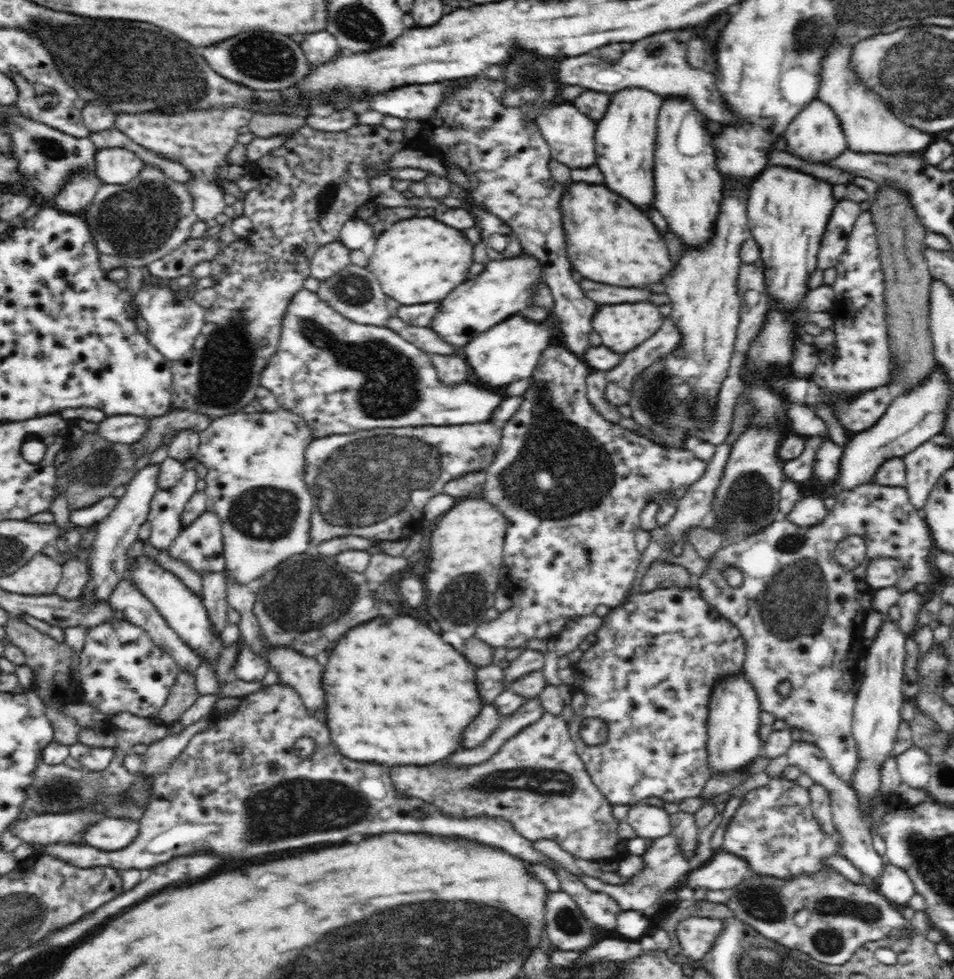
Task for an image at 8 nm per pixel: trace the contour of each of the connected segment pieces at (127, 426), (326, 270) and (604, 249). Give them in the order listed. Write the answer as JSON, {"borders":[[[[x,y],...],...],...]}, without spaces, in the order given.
{"borders":[[[[116,415],[108,416],[98,423],[96,433],[108,442],[136,444],[142,438],[151,418],[145,416]]],[[[340,241],[321,246],[312,256],[311,276],[320,281],[334,276],[351,264],[350,251]]],[[[569,181],[565,187],[567,191],[562,196],[560,209],[566,252],[574,270],[584,278],[612,286],[638,288],[660,282],[662,276],[672,272],[666,244],[656,232],[653,221],[628,200],[604,184]]]]}

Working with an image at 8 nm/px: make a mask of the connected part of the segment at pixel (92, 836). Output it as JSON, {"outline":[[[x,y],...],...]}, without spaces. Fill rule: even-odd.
{"outline":[[[104,817],[83,832],[83,844],[112,852],[128,846],[138,836],[138,822],[124,818]]]}

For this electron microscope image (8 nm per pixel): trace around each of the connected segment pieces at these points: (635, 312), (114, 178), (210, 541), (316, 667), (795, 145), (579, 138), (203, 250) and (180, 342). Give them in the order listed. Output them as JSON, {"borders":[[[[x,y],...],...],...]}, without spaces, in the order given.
{"borders":[[[[640,302],[640,304],[614,304],[614,306],[600,306],[598,312],[592,318],[594,322],[593,330],[602,337],[602,345],[617,352],[618,354],[626,354],[630,350],[634,350],[638,344],[646,342],[650,336],[654,336],[658,332],[658,328],[664,322],[664,316],[658,312],[658,308],[654,304],[648,302]]],[[[98,148],[95,174],[106,184],[128,184],[142,172],[145,162],[128,148]]],[[[203,512],[192,524],[183,527],[169,547],[170,556],[202,576],[223,573],[223,535],[221,520],[214,512]]],[[[270,647],[265,656],[269,669],[278,673],[278,683],[294,688],[309,711],[314,712],[314,710],[324,708],[322,666],[318,664],[315,658],[297,653],[292,647]]],[[[816,98],[802,109],[802,112],[790,122],[790,125],[785,131],[785,141],[787,142],[787,152],[800,158],[800,160],[807,160],[812,164],[830,164],[832,158],[840,156],[847,148],[844,132],[836,112],[830,106],[822,103],[820,99]]],[[[566,101],[558,104],[558,106],[552,106],[548,110],[540,110],[540,112],[536,124],[541,136],[550,145],[553,158],[570,169],[596,165],[595,133],[597,124],[592,119],[586,116],[584,112],[580,112],[573,103]]],[[[217,237],[188,238],[160,260],[148,264],[149,272],[163,280],[190,274],[190,270],[202,261],[211,261],[221,250]]],[[[167,284],[165,287],[142,287],[134,301],[140,316],[147,323],[147,338],[156,350],[171,362],[180,360],[192,348],[192,344],[201,334],[205,315],[208,310],[186,295],[187,290],[174,293]]]]}

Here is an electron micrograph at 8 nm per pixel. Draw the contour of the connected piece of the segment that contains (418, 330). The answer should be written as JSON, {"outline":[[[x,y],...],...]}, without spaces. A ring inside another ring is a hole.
{"outline":[[[390,317],[385,324],[390,330],[402,336],[402,339],[417,345],[424,352],[431,354],[460,354],[458,348],[450,346],[444,339],[440,339],[431,328],[412,326],[398,317]]]}

